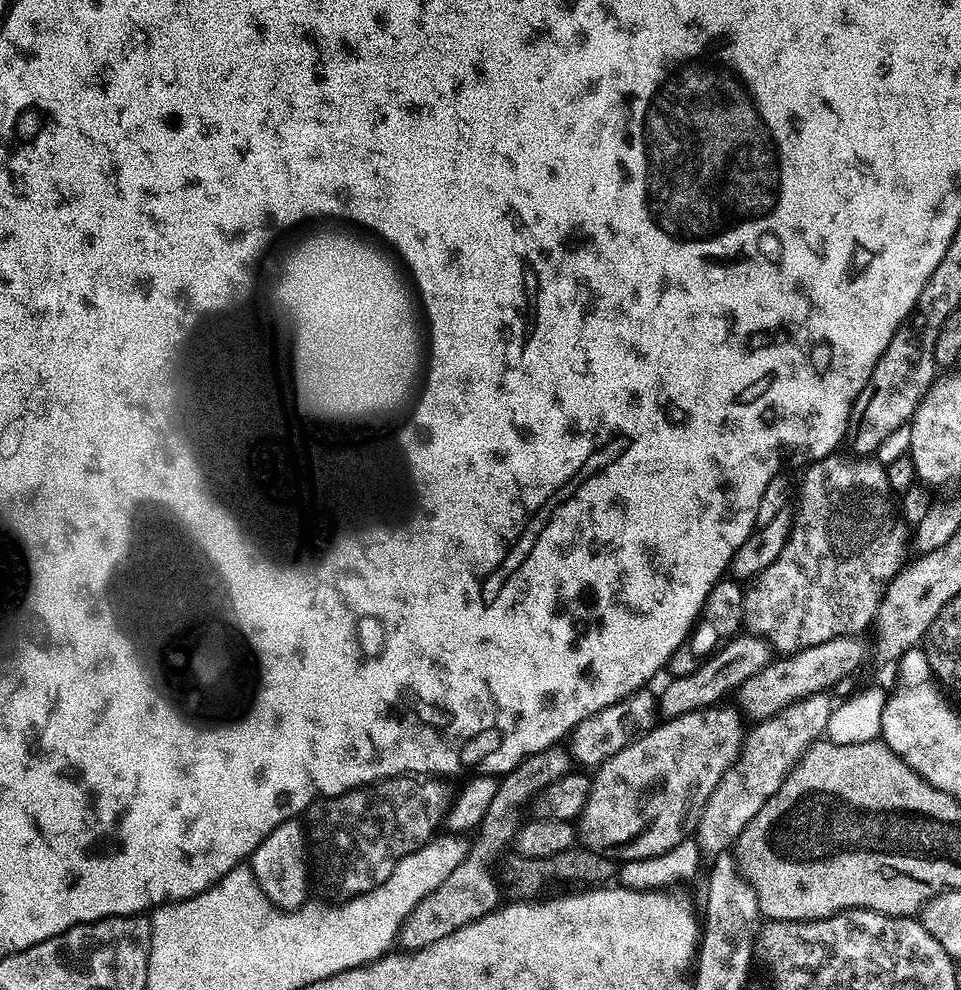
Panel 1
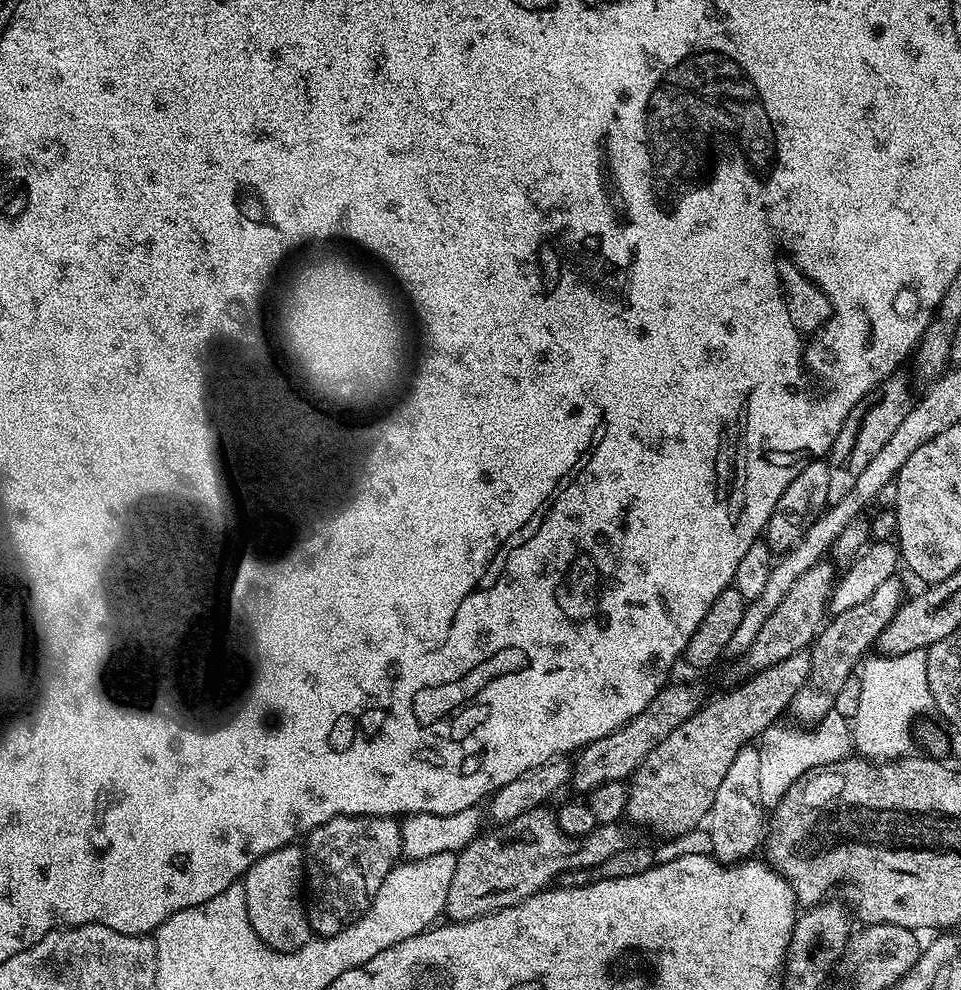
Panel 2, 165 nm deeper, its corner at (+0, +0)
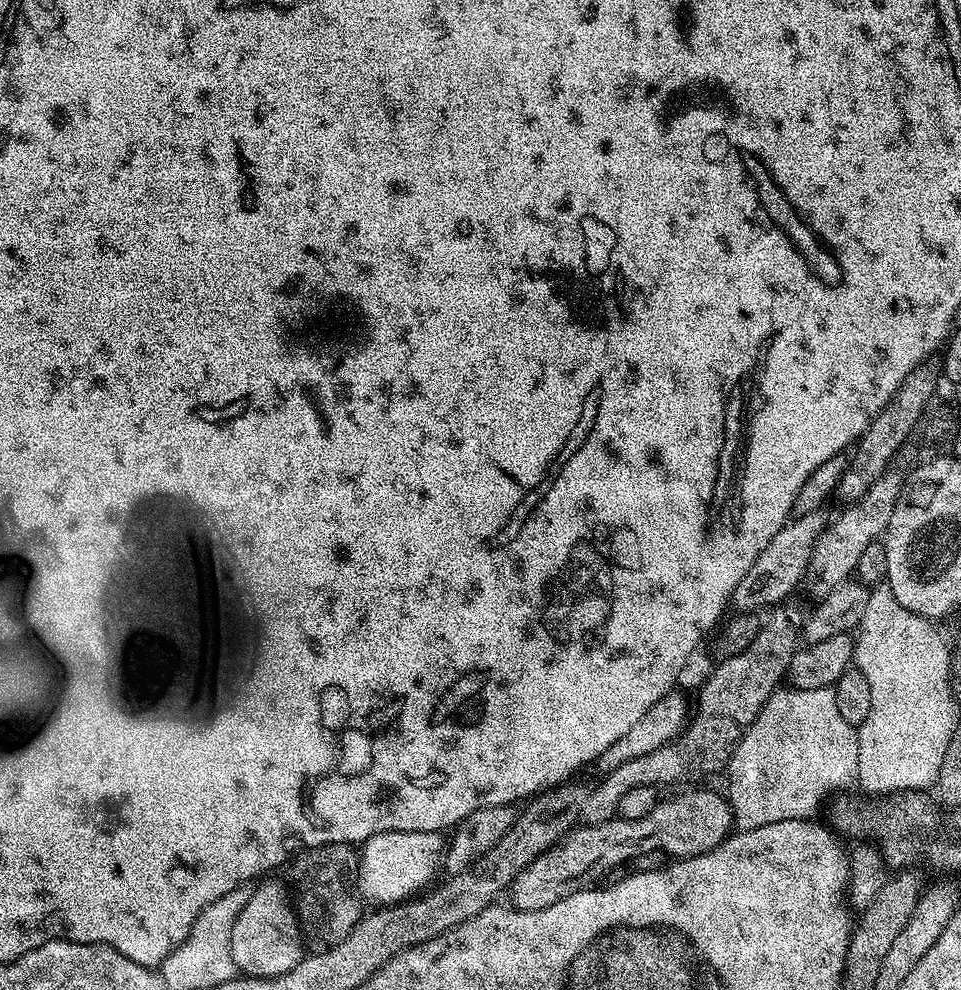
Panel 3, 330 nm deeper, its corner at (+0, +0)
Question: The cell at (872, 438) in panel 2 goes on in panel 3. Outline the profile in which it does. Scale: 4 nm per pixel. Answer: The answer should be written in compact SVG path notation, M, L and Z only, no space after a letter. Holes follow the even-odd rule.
M819 508L810 510L810 514L789 519L782 530L778 530L778 534L770 538L766 550L762 550L758 558L754 558L754 566L746 570L742 582L738 582L734 590L732 604L738 606L740 612L759 613L760 608L768 608L771 604L786 599L796 587L801 587L804 577L808 575L808 563L814 554L814 546L829 526L830 516L826 513L824 508Z

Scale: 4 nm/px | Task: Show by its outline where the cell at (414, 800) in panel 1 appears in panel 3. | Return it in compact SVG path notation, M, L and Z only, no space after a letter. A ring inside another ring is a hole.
M324 844L299 853L291 868L296 883L294 907L307 935L317 936L324 946L341 944L366 915L360 886L361 853L350 844Z

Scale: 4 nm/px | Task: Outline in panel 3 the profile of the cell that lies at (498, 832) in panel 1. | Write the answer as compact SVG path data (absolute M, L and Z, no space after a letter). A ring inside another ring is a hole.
M704 788L672 796L669 800L661 799L643 818L613 818L601 824L577 826L514 878L510 889L511 907L518 912L546 910L546 906L554 906L554 902L562 902L562 898L570 894L593 887L603 881L610 870L628 864L635 856L650 854L650 850L662 850L670 858L706 854L727 840L733 828L731 804L721 793L719 796Z

